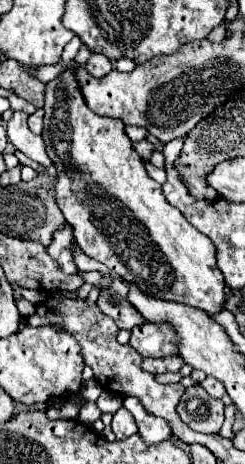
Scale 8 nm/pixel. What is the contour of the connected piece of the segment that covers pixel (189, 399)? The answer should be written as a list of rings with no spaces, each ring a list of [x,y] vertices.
[[[201,386],[185,390],[185,394],[177,406],[177,412],[179,412],[181,420],[197,432],[213,434],[213,432],[221,430],[223,402],[211,398]]]

